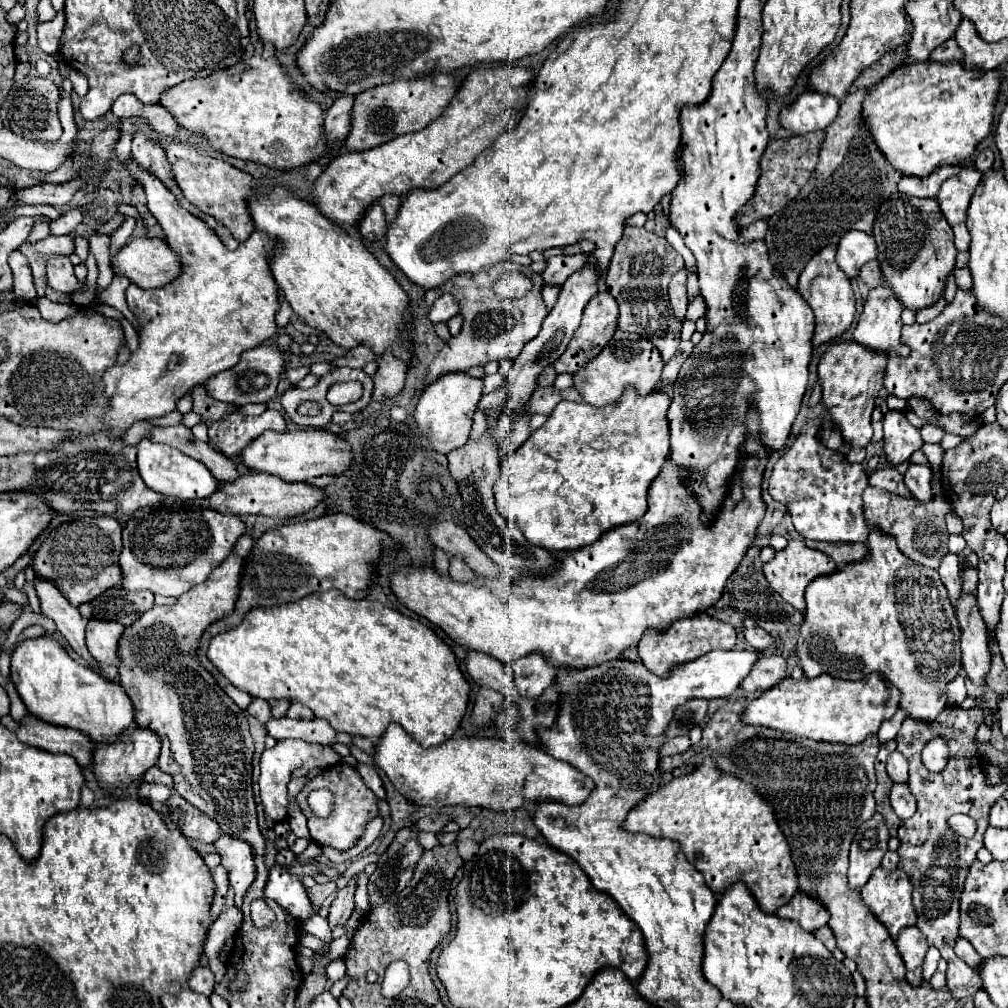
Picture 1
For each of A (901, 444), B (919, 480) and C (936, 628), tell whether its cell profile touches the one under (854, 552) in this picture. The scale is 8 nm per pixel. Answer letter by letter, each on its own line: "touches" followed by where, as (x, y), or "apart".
A: apart
B: apart
C: touches (858, 559)

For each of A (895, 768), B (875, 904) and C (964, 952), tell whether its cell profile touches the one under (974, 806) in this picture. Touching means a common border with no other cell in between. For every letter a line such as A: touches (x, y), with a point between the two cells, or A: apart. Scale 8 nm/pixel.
A: touches (907, 761)
B: touches (911, 892)
C: touches (961, 958)

